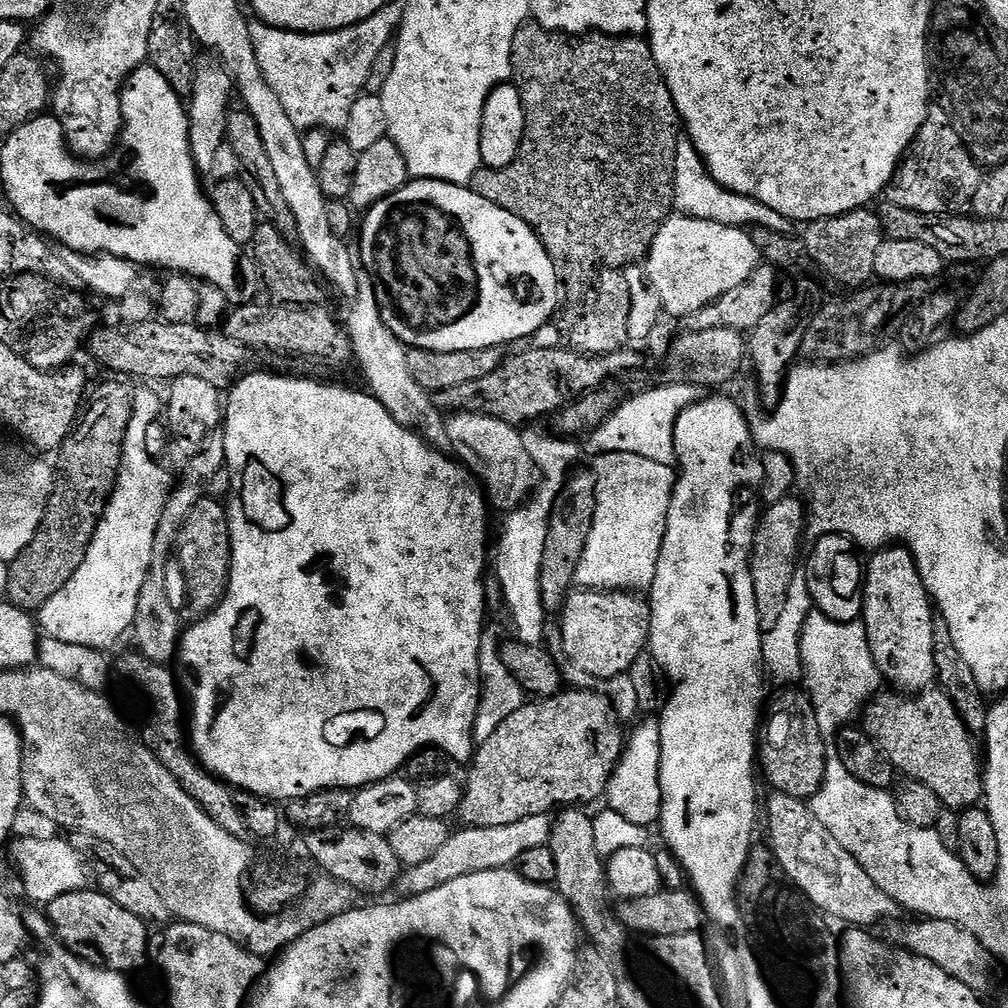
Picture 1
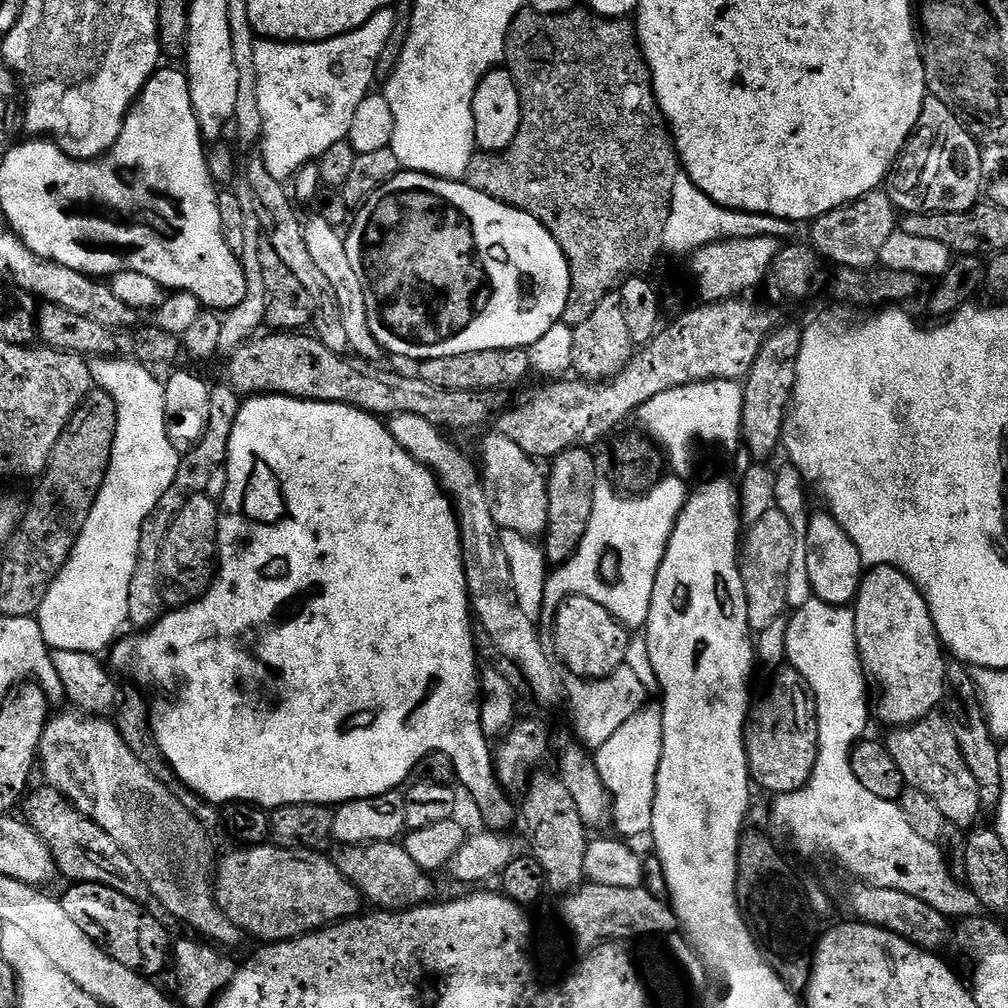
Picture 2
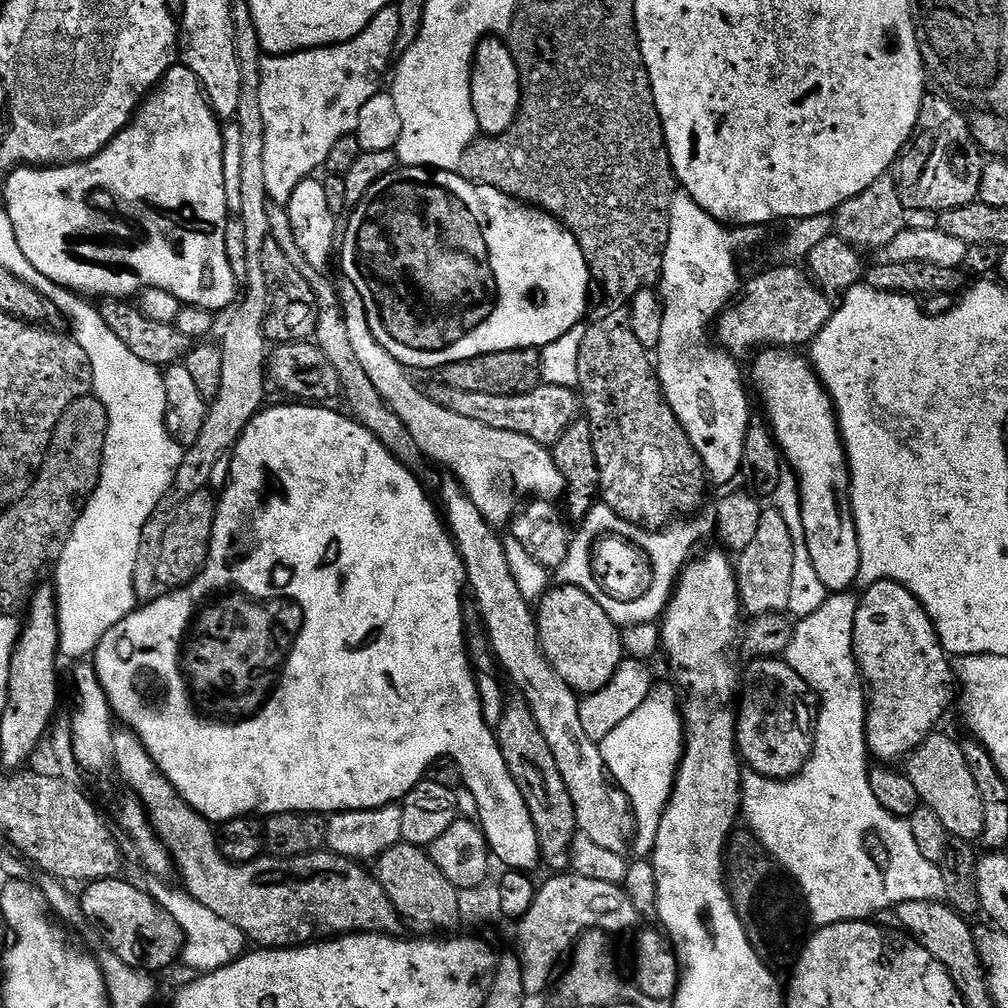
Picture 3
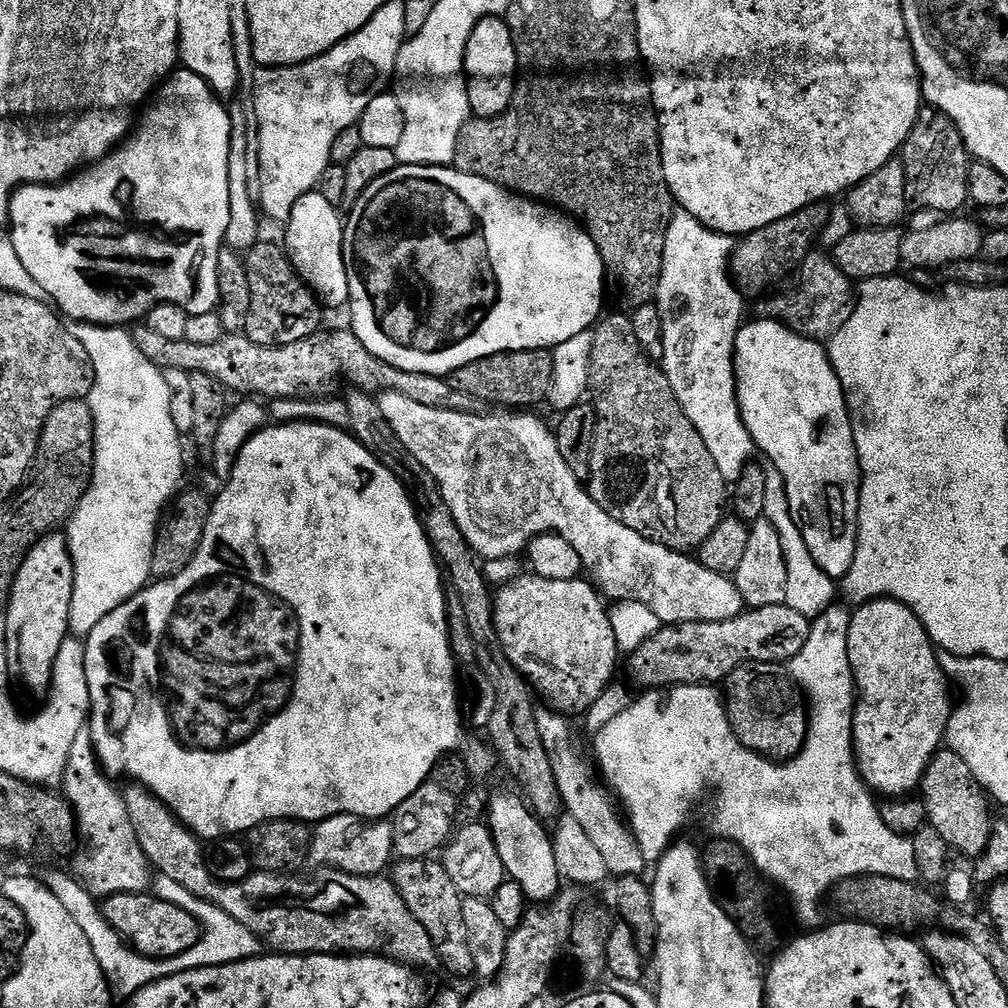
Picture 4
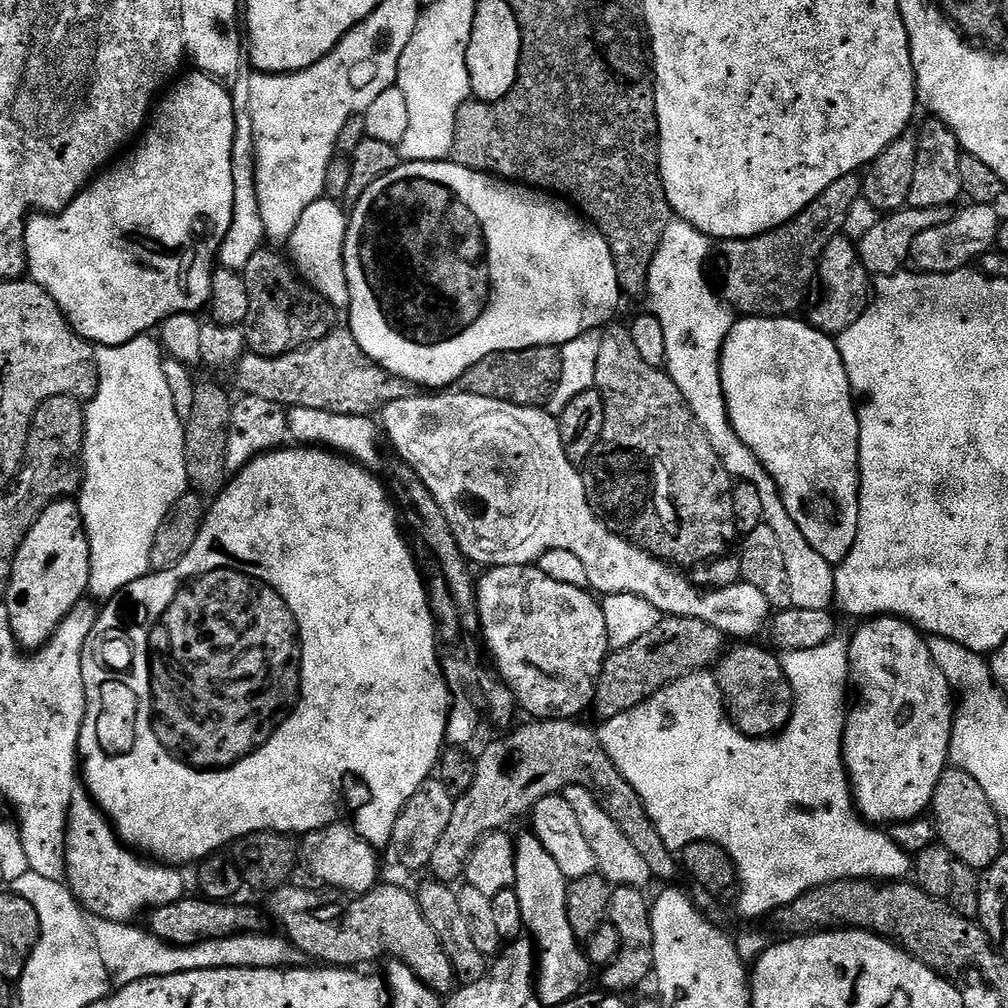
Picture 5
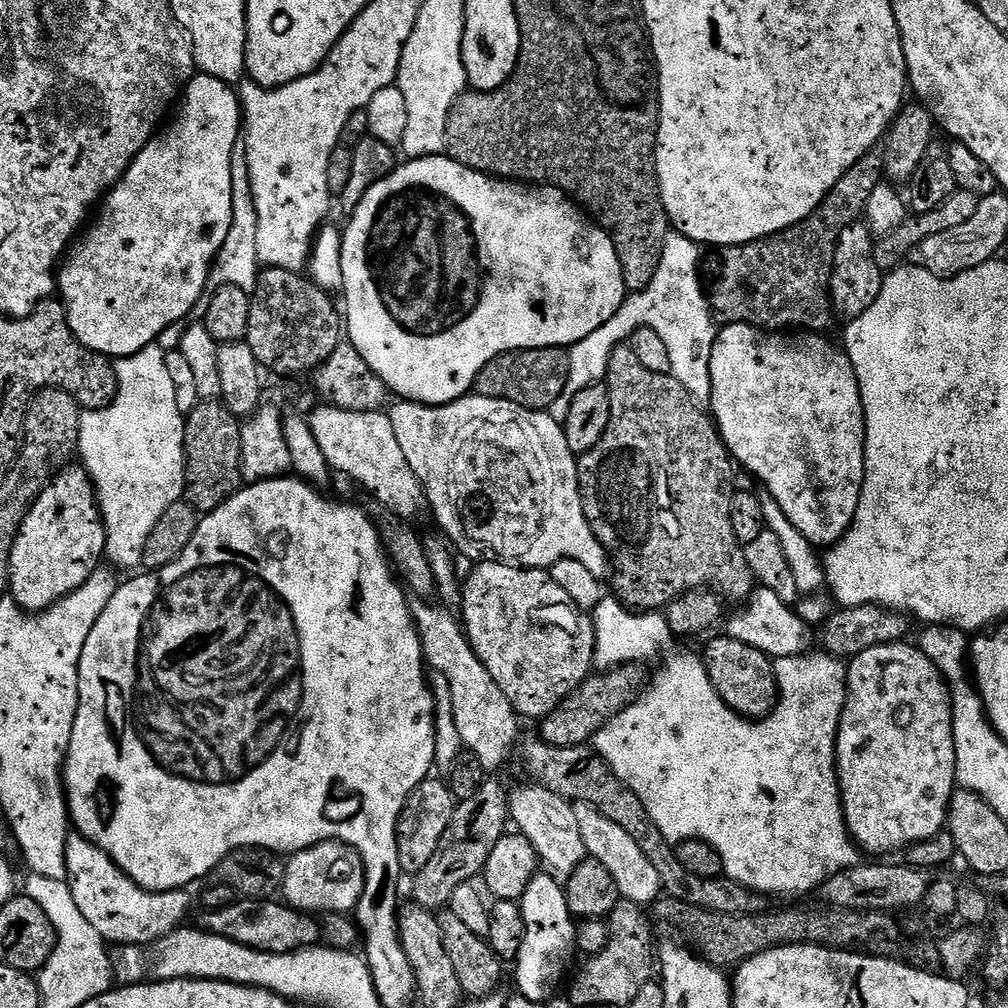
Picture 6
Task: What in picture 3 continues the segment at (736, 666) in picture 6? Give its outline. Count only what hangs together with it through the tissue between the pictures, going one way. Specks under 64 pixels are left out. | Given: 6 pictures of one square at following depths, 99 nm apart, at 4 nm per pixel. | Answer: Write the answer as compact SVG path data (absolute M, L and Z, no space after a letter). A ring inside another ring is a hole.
M756 658L742 672L736 713L736 750L751 771L767 780L788 780L806 766L815 745L815 692L784 658Z

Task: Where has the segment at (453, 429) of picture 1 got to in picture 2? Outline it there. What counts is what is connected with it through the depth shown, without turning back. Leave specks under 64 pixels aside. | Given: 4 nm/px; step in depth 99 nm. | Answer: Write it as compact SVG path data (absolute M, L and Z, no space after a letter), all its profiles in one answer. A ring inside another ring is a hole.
M489 432L489 436L480 444L478 467L484 477L484 489L492 502L494 522L498 522L501 530L506 532L517 532L533 538L543 537L548 531L550 494L541 465L501 432Z

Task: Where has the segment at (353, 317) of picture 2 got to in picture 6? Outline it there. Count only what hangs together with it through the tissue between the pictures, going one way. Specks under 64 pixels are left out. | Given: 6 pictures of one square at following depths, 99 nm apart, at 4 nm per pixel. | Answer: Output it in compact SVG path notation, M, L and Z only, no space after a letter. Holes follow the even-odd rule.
M469 394L461 400L449 404L415 404L413 400L393 403L390 417L393 422L394 435L402 446L402 454L406 454L406 462L410 470L420 479L420 486L424 490L427 507L432 507L436 520L440 523L439 531L450 541L453 549L469 548L477 552L480 558L495 558L506 564L514 564L518 568L551 569L552 565L562 562L566 558L574 558L574 562L582 562L594 574L594 578L603 581L610 572L610 557L607 550L598 542L594 530L584 513L584 503L580 497L580 483L578 482L577 457L573 456L570 446L566 446L566 434L561 421L555 420L547 411L532 412L529 408L517 408L514 402L506 402L498 398L486 398ZM757 587L747 601L739 605L740 608L732 617L729 615L726 635L738 642L746 642L746 646L754 646L754 650L762 650L776 660L803 656L814 644L813 625L802 622L802 618L794 611L793 605L781 602L774 590Z

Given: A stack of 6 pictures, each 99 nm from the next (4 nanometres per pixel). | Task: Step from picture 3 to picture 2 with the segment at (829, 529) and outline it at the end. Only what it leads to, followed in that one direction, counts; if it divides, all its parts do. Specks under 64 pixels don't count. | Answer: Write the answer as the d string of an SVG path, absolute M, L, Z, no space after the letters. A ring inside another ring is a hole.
M831 514L813 515L808 522L806 538L806 570L810 574L813 597L824 603L848 606L855 601L866 571L864 555L854 546L850 534Z

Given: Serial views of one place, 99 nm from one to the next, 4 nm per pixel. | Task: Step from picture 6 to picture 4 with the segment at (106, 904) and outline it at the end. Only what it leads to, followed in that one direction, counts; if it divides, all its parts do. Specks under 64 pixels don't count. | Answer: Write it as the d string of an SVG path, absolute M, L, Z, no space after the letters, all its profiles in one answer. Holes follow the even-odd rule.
M85 730L78 734L74 741L74 747L70 750L68 768L64 772L62 781L62 795L71 804L76 813L76 827L79 839L84 840L84 856L76 860L74 875L80 885L85 888L91 896L107 898L114 894L126 894L127 892L148 892L154 868L142 850L138 842L138 834L134 830L134 822L130 822L130 814L126 811L123 791L118 787L117 781L105 772L100 760L96 756L96 746L92 741L91 731Z

